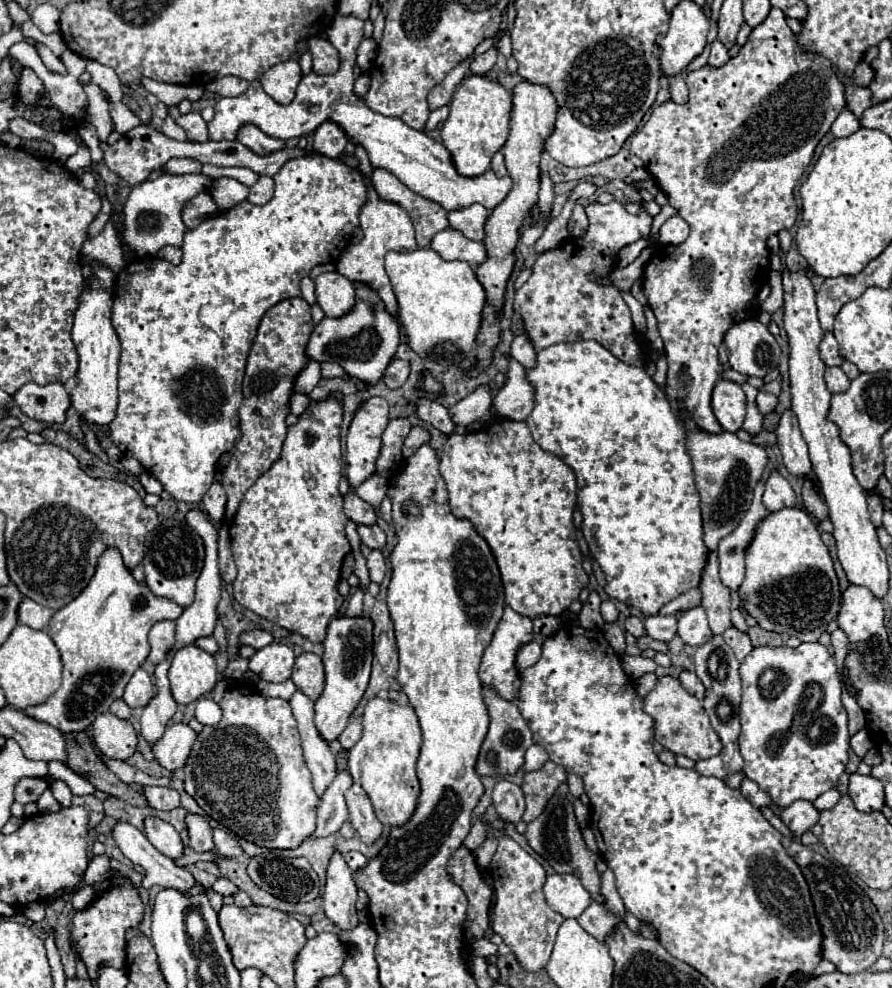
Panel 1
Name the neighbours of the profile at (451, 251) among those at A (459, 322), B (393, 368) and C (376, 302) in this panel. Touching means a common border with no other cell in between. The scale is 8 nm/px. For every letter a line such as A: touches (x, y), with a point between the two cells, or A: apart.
A: touches (449, 260)
B: apart
C: apart

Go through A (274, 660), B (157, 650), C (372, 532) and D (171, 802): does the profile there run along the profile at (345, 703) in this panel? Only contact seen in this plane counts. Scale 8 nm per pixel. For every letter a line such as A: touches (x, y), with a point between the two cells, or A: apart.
A: apart
B: apart
C: apart
D: apart

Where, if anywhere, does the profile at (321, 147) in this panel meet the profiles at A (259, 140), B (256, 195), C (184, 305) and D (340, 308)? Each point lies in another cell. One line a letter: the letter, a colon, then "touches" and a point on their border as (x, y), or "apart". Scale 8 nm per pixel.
A: apart
B: apart
C: touches (325, 156)
D: apart

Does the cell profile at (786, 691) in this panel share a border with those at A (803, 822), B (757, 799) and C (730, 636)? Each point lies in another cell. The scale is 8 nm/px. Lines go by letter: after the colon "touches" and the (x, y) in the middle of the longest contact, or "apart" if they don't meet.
A: touches (795, 800)
B: touches (761, 789)
C: touches (746, 655)

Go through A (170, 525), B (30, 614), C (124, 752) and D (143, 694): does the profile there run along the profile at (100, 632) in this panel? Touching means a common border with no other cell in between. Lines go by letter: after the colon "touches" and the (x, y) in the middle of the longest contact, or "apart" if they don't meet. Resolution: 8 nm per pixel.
A: touches (162, 595)
B: touches (49, 620)
C: touches (98, 715)
D: touches (129, 680)

